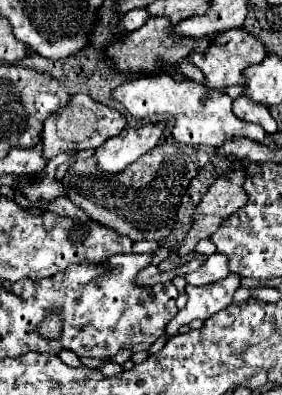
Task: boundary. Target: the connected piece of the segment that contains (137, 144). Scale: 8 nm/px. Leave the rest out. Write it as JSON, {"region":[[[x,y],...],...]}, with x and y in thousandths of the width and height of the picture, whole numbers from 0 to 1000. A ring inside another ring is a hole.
{"region":[[[585,309],[507,314],[493,324],[443,324],[429,339],[387,349],[337,380],[344,420],[372,435],[429,435],[493,395],[550,375],[585,334]]]}

